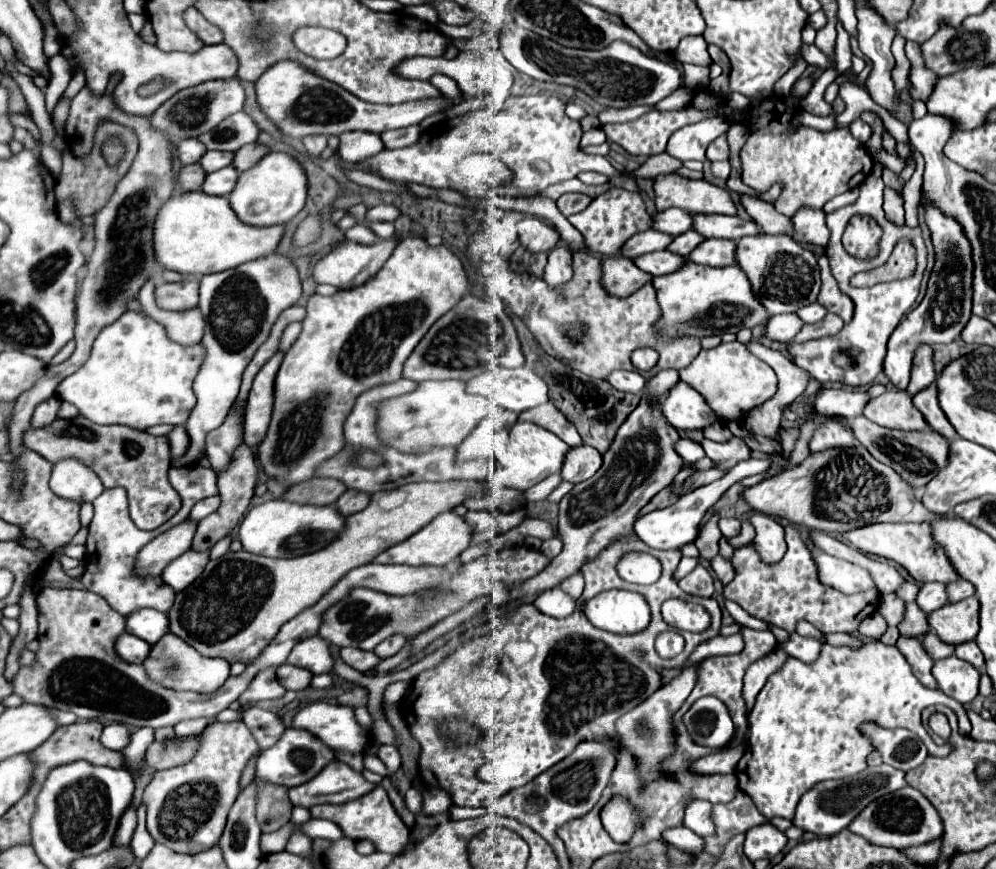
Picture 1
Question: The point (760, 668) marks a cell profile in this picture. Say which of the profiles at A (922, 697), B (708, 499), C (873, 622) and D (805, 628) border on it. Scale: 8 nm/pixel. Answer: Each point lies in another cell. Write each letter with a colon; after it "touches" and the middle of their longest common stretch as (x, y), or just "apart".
A: touches (764, 685)
B: apart
C: apart
D: apart

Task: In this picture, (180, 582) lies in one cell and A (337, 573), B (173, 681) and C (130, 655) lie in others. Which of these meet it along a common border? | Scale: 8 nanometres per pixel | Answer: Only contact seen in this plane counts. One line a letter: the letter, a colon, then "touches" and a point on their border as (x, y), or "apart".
A: touches (195, 579)
B: apart
C: apart

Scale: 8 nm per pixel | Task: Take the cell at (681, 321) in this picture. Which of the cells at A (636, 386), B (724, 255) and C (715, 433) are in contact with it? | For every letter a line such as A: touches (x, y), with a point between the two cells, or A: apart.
A: apart
B: touches (710, 265)
C: apart

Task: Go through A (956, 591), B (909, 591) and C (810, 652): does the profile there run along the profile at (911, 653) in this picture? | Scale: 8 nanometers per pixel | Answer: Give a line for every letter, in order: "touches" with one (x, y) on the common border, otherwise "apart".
A: apart
B: apart
C: apart

